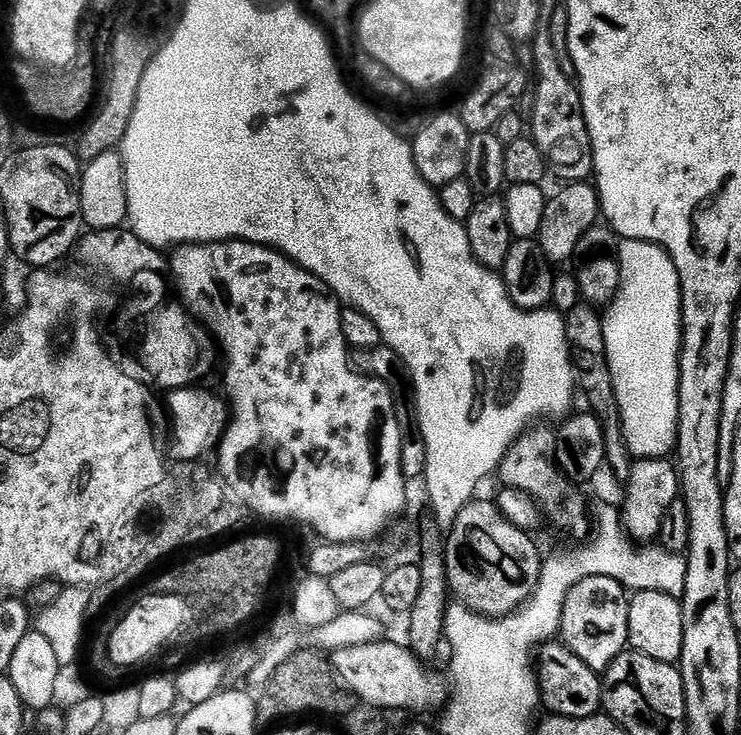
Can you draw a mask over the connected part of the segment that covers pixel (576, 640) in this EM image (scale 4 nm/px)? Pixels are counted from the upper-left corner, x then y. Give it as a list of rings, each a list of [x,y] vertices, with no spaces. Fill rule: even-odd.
[[[588,577],[578,582],[565,598],[560,632],[567,647],[582,662],[593,666],[610,664],[625,655],[630,626],[630,596],[623,585],[610,577]]]

